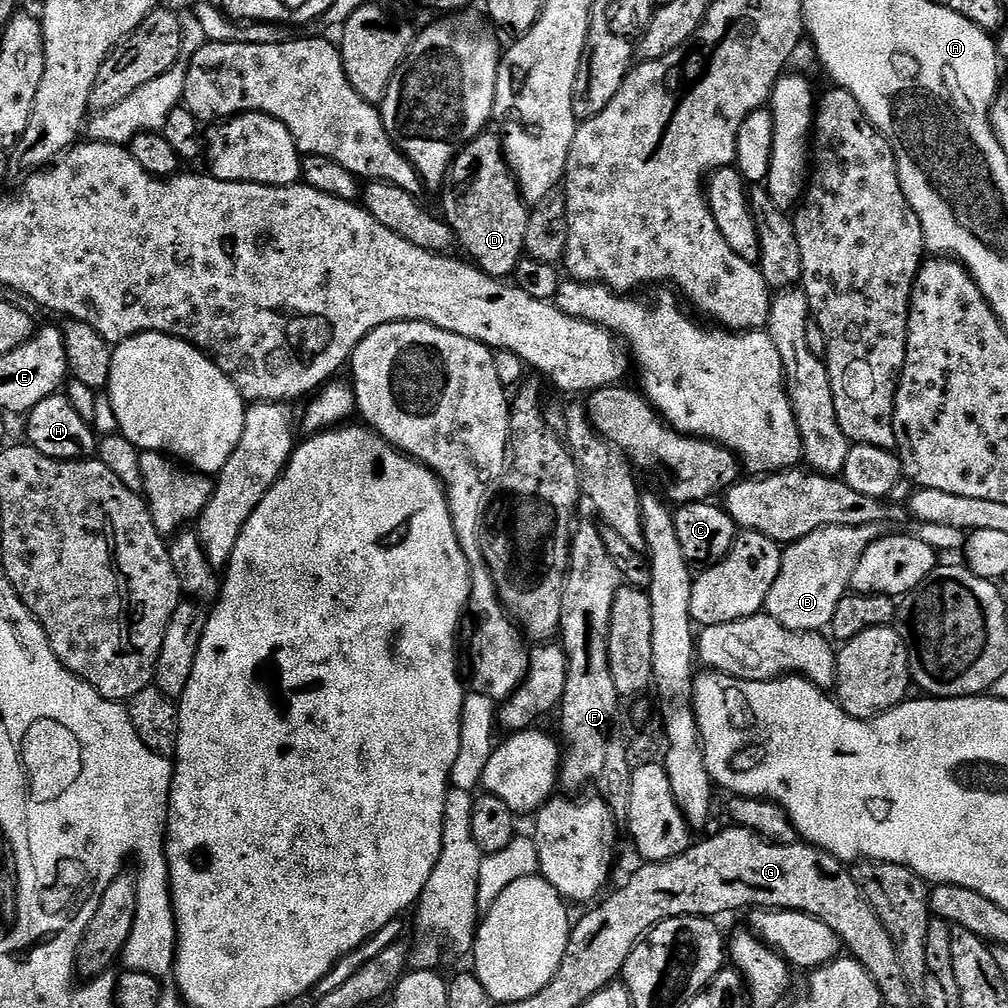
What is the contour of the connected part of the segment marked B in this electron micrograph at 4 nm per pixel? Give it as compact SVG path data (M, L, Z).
M879 524L870 526L830 526L814 530L814 534L806 534L806 538L795 540L783 549L780 557L778 578L774 578L774 586L770 586L770 594L764 603L767 615L774 617L783 628L795 632L820 632L827 629L834 618L834 610L838 602L849 595L852 575L866 550L882 534Z

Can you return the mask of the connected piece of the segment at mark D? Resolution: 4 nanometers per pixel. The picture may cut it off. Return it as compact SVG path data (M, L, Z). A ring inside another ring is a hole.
M485 130L452 159L452 165L448 167L448 176L444 179L440 194L440 200L444 203L443 219L447 220L452 227L458 244L468 251L467 259L488 276L511 277L515 273L518 262L525 259L526 256L524 231L528 225L530 208L520 196L520 188L504 157L504 145L501 137L495 131Z

